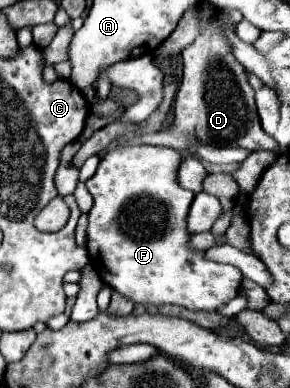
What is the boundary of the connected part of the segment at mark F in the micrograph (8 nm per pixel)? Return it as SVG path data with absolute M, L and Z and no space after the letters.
M118 146L110 148L100 160L96 174L86 182L88 192L94 198L94 206L88 212L86 228L86 250L90 264L102 282L106 282L118 294L134 300L142 306L162 306L176 304L186 310L208 310L216 312L226 306L240 290L240 270L232 264L222 264L208 260L202 250L192 250L188 246L190 232L186 228L186 216L194 200L194 192L186 190L178 182L178 168L182 164L182 154L172 148L162 146Z

